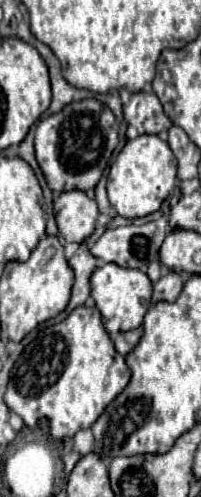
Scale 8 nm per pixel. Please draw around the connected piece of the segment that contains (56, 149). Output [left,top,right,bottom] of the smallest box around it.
[35,99,117,195]

